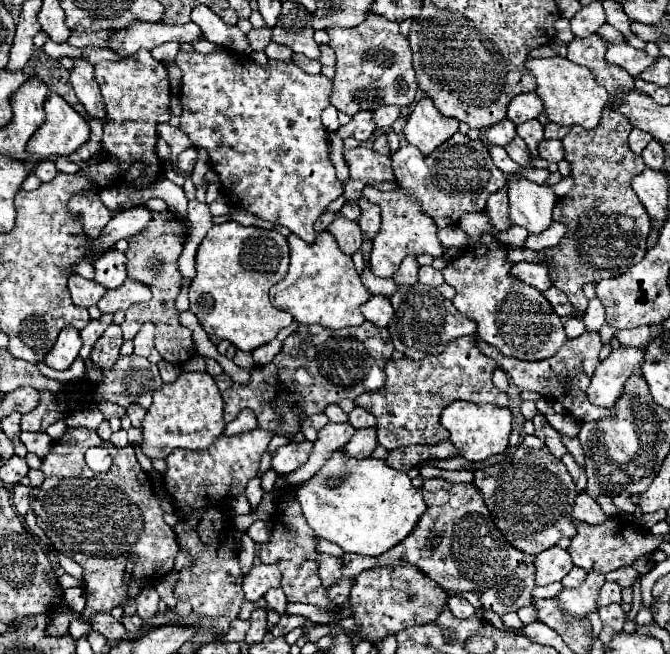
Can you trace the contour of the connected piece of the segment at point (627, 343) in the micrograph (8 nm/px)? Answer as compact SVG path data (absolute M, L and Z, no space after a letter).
M642 325L642 327L632 327L632 329L624 329L624 331L618 331L616 337L620 339L620 343L624 347L642 347L650 341L652 337L652 329L648 325Z

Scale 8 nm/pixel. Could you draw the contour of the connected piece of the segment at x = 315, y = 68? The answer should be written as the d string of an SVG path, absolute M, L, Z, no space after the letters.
M294 55L294 63L302 69L302 71L306 71L306 73L320 73L320 69L322 69L322 65L316 61L316 59L308 59L308 57L304 57L304 55Z

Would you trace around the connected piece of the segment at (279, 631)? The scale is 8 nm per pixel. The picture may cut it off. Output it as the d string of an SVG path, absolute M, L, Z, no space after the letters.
M282 615L282 619L278 621L278 625L274 625L272 627L272 635L280 635L280 637L284 637L286 633L290 633L292 629L296 629L296 627L302 627L306 623L306 619L304 617L300 617L300 615Z

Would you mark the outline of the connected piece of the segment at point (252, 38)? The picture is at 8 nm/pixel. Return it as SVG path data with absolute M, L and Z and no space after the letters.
M264 27L264 29L252 29L246 37L248 37L248 45L252 47L252 51L264 51L264 47L270 43L272 29L270 29L270 27Z

